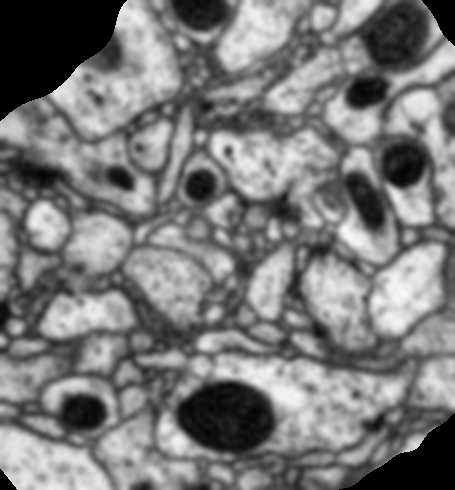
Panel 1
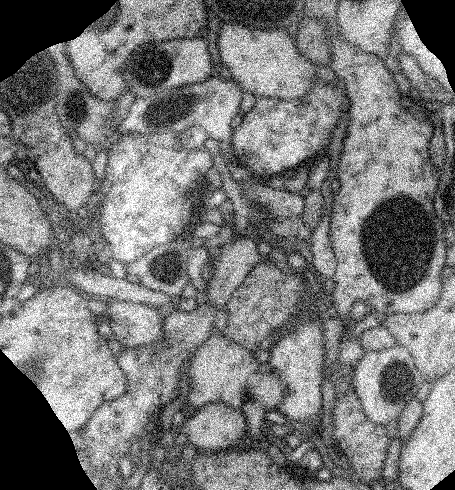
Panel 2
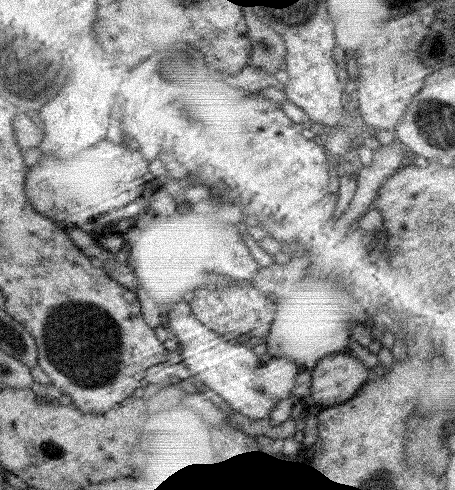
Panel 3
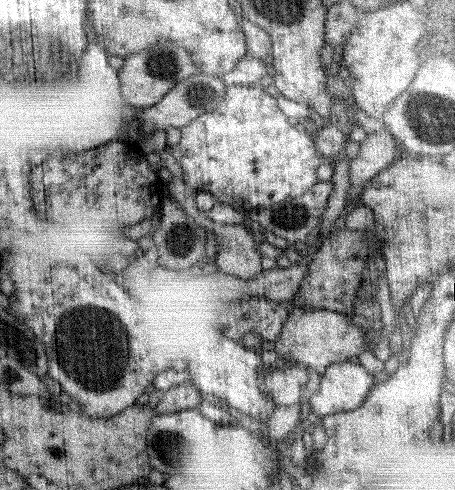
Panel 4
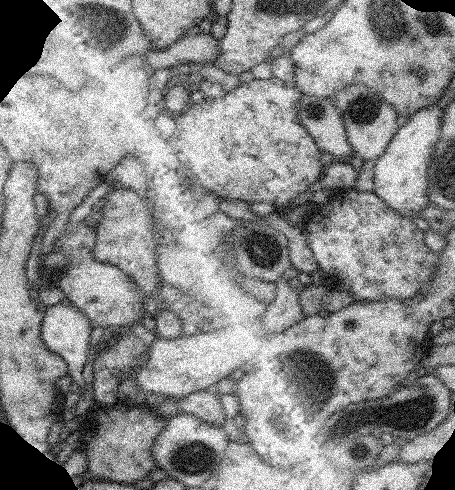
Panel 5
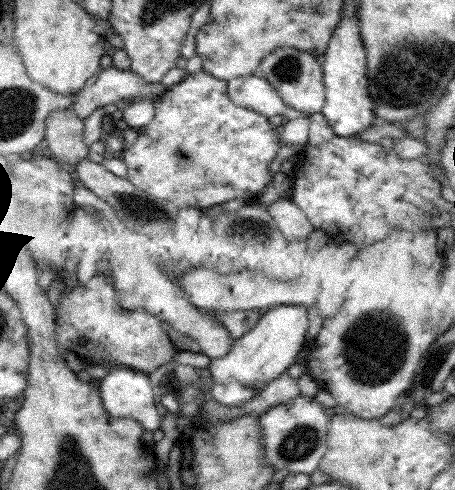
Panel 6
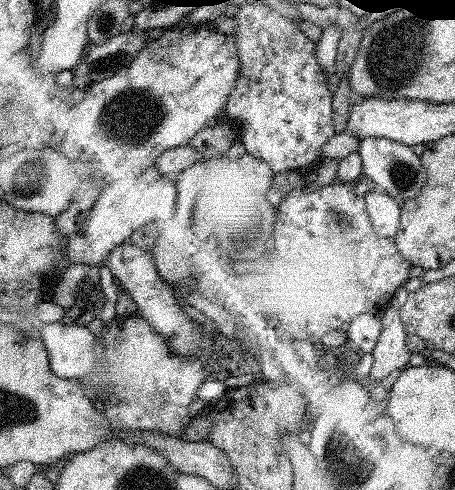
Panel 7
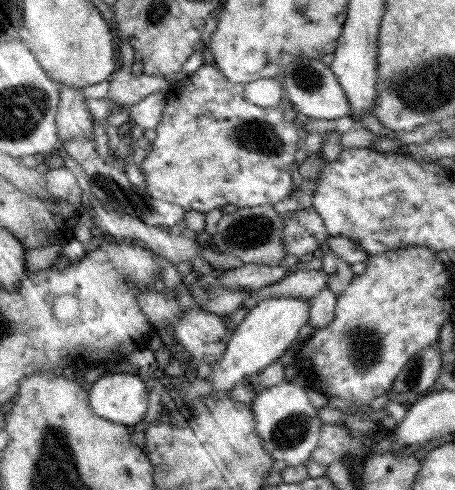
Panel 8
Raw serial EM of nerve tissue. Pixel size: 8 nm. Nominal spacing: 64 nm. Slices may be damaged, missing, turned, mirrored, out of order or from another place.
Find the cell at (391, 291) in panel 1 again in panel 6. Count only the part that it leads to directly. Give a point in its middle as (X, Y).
(349, 108)

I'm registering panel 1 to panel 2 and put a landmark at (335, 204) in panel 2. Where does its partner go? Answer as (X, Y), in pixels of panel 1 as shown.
(268, 353)

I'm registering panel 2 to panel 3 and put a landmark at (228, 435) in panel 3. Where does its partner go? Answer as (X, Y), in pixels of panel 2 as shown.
(342, 404)

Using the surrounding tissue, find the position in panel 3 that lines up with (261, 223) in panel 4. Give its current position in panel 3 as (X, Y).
(254, 215)

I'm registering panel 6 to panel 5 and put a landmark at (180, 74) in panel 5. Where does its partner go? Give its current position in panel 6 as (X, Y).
(105, 116)

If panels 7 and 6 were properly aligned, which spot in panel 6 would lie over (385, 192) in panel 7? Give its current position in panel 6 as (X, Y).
(274, 90)

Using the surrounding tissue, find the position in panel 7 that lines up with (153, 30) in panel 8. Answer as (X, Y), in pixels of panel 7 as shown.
(448, 325)

